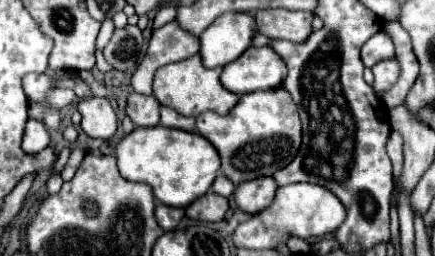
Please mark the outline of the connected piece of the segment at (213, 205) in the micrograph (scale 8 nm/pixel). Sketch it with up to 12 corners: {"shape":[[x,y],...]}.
{"shape":[[206,192],[186,208],[188,218],[220,222],[228,200]]}

